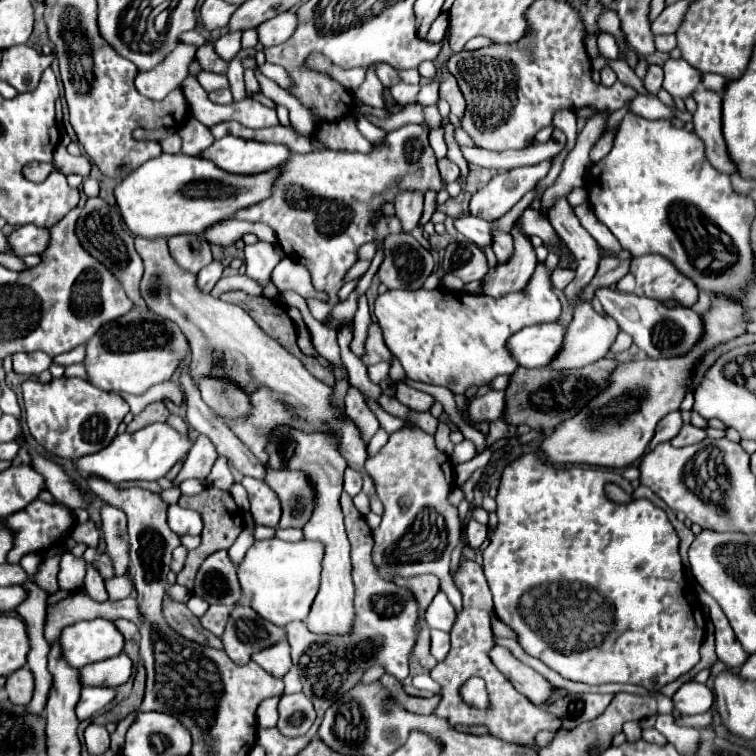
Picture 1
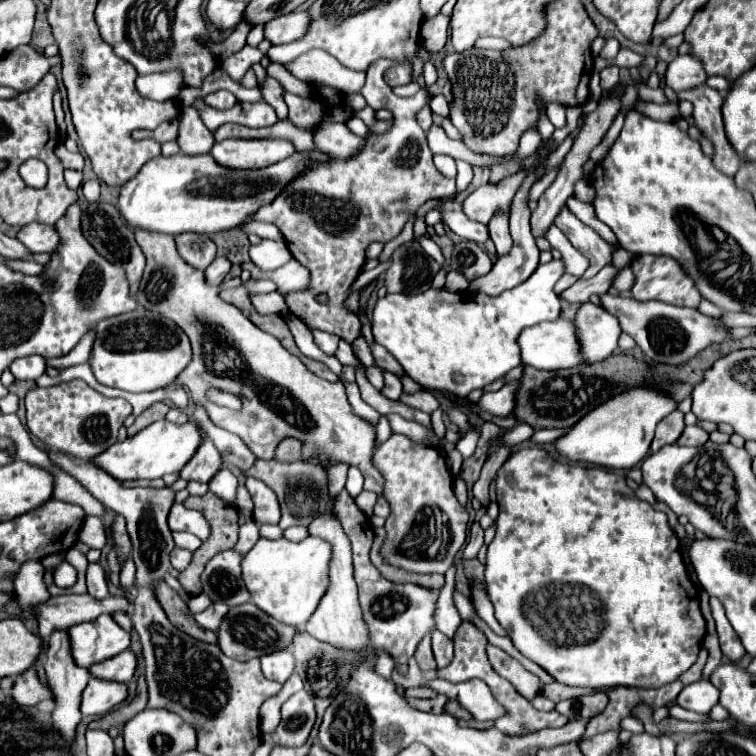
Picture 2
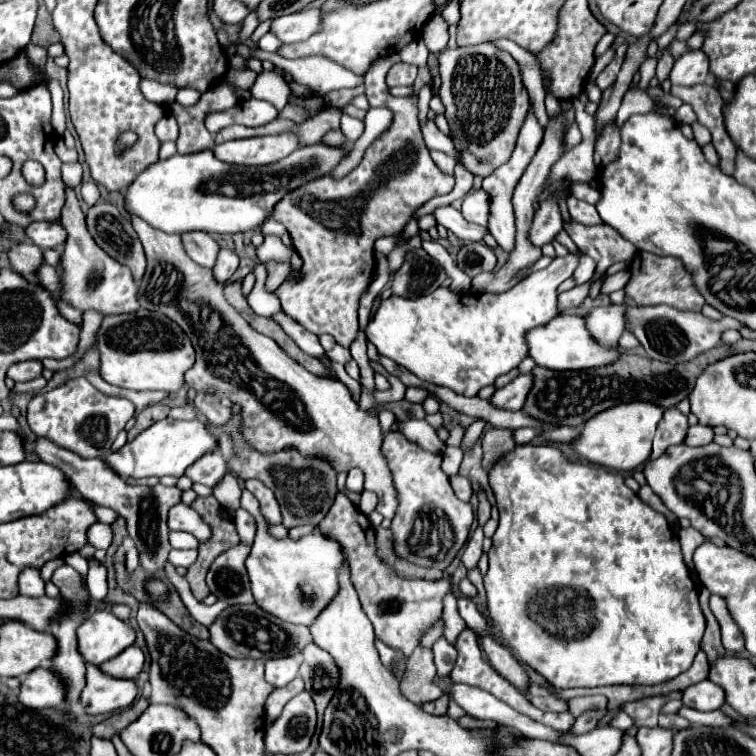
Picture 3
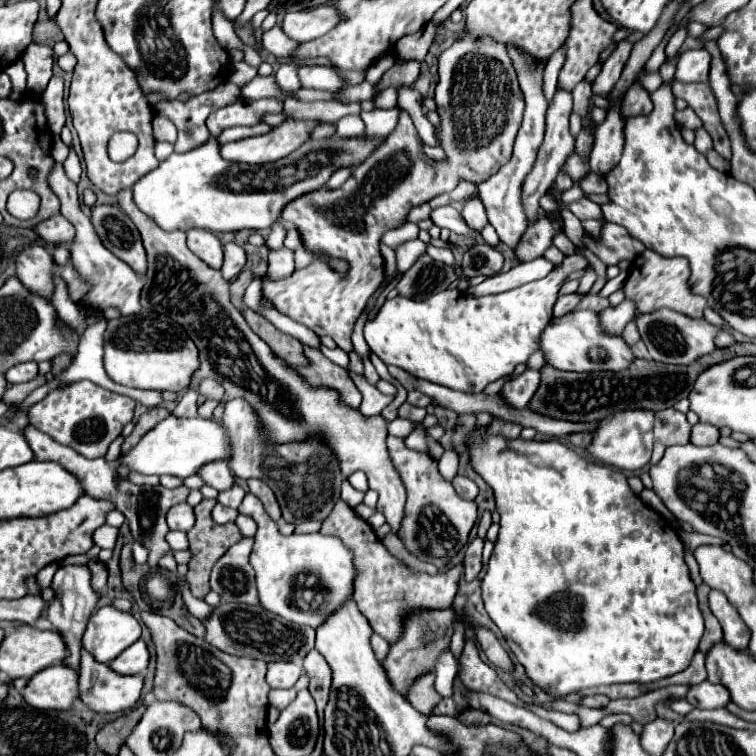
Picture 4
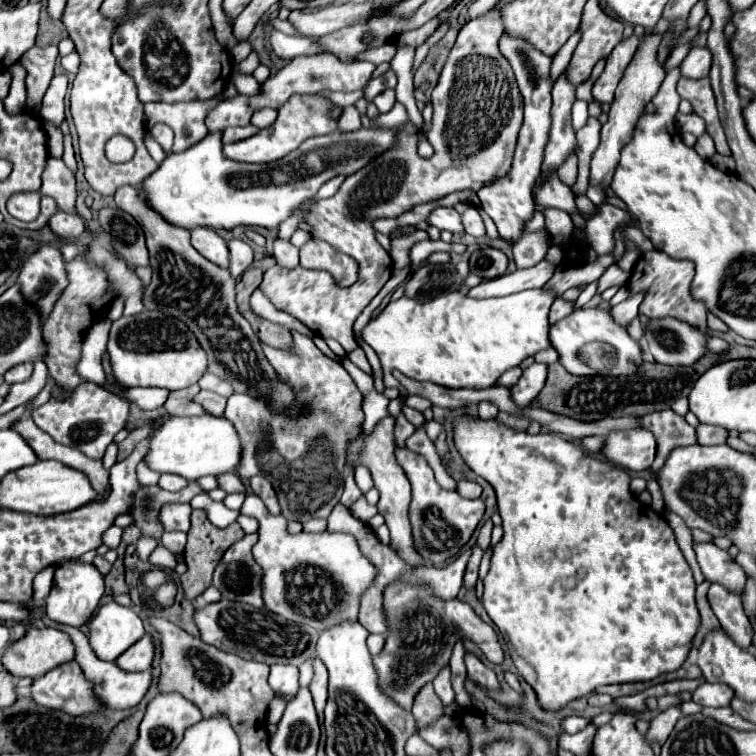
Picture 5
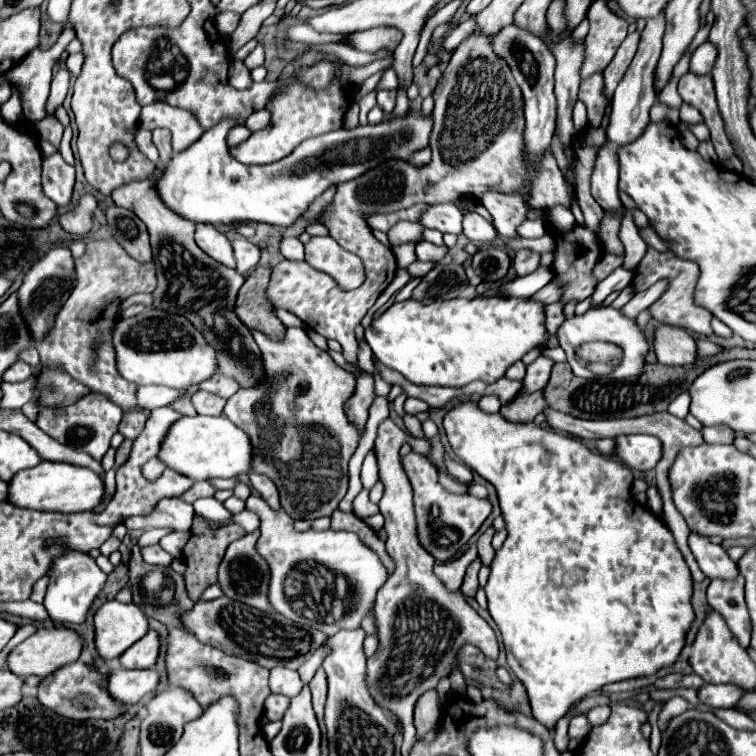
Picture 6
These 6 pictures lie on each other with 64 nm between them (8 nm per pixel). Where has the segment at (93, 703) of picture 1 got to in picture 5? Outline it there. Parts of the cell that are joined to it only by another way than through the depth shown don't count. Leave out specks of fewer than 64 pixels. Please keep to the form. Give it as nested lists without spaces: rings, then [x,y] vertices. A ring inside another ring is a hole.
[[[64,628],[64,630],[70,634],[70,638],[72,638],[74,646],[76,646],[76,658],[74,658],[74,660],[80,664],[86,680],[90,680],[90,684],[94,686],[94,698],[96,698],[106,710],[126,710],[126,708],[134,708],[134,706],[142,700],[142,696],[146,694],[146,690],[148,690],[150,682],[152,682],[150,672],[124,672],[124,670],[120,670],[114,662],[102,662],[102,660],[98,660],[96,654],[92,652],[86,634],[82,634],[82,632],[76,630],[76,628]]]

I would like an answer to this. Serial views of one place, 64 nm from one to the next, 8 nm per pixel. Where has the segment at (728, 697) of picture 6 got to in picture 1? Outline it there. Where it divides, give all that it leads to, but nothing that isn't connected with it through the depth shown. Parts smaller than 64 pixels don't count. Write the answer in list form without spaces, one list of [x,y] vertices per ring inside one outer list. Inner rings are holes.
[[[686,682],[678,688],[678,692],[672,696],[674,708],[684,714],[684,716],[692,716],[692,714],[704,714],[710,710],[712,706],[712,692],[698,682]]]

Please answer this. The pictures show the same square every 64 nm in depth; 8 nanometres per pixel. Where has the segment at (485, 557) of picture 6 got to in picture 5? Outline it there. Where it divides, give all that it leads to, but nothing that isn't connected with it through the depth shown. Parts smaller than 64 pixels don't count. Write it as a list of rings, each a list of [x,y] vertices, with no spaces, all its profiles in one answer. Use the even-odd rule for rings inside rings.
[[[486,520],[484,526],[480,528],[478,540],[476,540],[476,542],[482,546],[482,550],[486,550],[486,548],[490,546],[490,532],[492,532],[492,520]]]

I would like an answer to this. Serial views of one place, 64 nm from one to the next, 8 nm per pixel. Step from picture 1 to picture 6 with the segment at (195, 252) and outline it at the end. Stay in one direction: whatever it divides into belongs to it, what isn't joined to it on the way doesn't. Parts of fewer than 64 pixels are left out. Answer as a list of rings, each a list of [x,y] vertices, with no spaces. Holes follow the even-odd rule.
[[[198,224],[196,226],[196,236],[194,236],[196,244],[200,244],[200,248],[204,248],[204,252],[214,258],[216,262],[234,268],[234,256],[232,256],[232,246],[228,242],[228,238],[218,232],[212,224]]]

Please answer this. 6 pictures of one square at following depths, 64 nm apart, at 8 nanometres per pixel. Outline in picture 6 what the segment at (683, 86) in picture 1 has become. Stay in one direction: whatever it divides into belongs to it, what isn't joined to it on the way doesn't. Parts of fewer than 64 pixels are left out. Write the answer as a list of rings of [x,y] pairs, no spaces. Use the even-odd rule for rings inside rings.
[[[704,42],[704,44],[698,46],[698,48],[694,50],[694,54],[692,54],[690,72],[692,72],[692,74],[698,74],[698,76],[710,74],[714,62],[716,62],[716,48],[714,48],[710,42]]]

